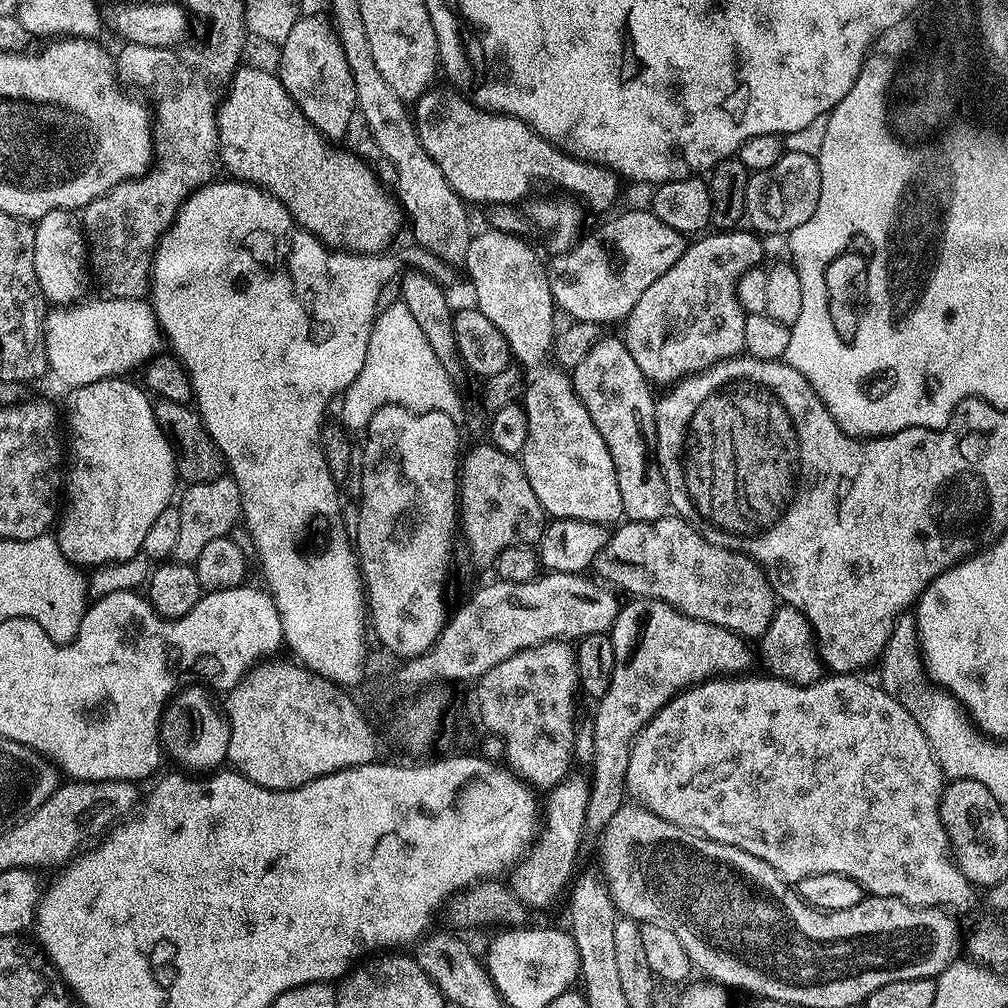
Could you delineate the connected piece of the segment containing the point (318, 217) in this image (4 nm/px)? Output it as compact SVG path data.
M241 66L237 68L236 73L233 74L230 83L226 88L226 95L221 99L218 111L216 113L216 129L218 130L218 138L220 139L220 151L218 153L219 159L229 168L231 175L241 182L254 184L258 188L263 188L265 192L271 192L272 195L277 196L286 206L286 210L296 219L297 224L301 228L305 228L311 236L316 236L328 245L333 250L343 250L346 252L354 252L357 254L380 254L385 251L384 248L392 240L392 235L396 232L396 212L398 216L398 204L391 195L387 196L382 192L383 187L375 178L375 173L368 167L365 161L361 160L359 156L353 154L351 151L343 150L338 152L332 150L333 148L320 135L315 127L307 119L300 110L298 110L295 102L290 98L287 90L282 86L279 75L275 71L267 72L264 68L247 68Z

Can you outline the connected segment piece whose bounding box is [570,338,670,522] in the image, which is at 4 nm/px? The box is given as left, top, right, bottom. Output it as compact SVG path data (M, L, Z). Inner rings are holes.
M601 339L592 348L578 366L571 369L572 385L574 386L582 406L590 414L594 426L598 426L598 434L602 434L602 442L606 442L606 450L610 450L610 458L614 458L614 474L618 478L618 490L622 494L622 510L629 521L650 522L661 520L669 515L668 487L666 478L656 460L656 402L657 397L652 396L653 385L648 377L642 374L638 362L624 345L623 339Z

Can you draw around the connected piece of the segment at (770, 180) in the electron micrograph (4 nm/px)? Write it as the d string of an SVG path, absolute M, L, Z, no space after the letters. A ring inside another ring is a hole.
M785 151L784 155L778 158L778 162L770 166L770 170L749 175L744 207L747 223L752 223L753 225L749 225L760 234L769 232L770 235L776 236L779 232L792 232L798 226L802 226L802 222L806 222L810 214L814 214L821 186L820 161L817 157Z

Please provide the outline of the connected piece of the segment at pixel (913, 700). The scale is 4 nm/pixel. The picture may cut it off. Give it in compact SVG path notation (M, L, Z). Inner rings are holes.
M911 611L903 612L894 622L890 638L878 661L880 687L890 694L906 710L910 710L914 722L922 726L922 734L934 750L934 758L949 781L973 780L982 782L994 798L1003 801L1004 797L1004 752L997 743L985 738L965 716L961 707L947 692L933 686L924 671L916 638L916 617Z

